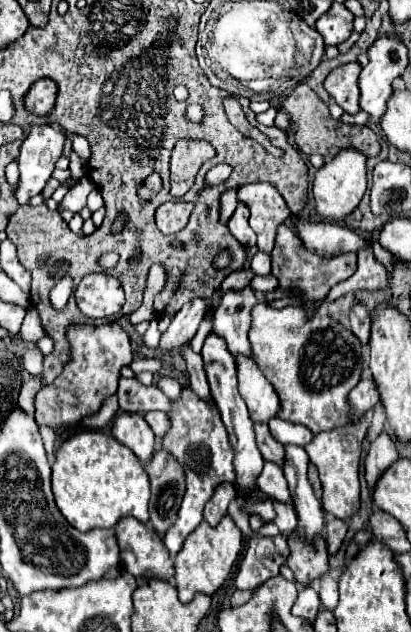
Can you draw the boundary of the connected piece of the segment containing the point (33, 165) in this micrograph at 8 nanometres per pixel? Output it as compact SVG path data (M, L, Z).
M53 124L31 126L29 134L21 144L21 154L17 158L21 170L17 184L19 204L27 204L33 196L41 194L47 180L51 178L55 162L63 152L65 140L67 134Z

